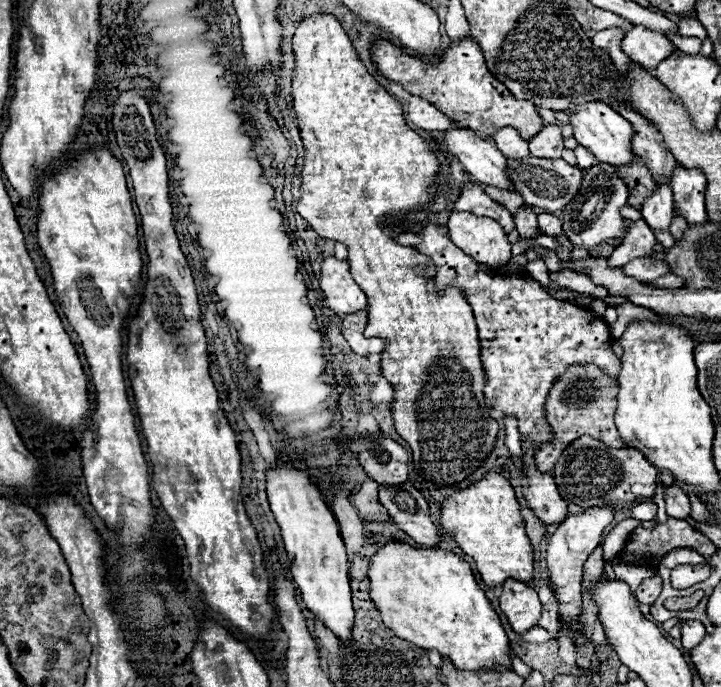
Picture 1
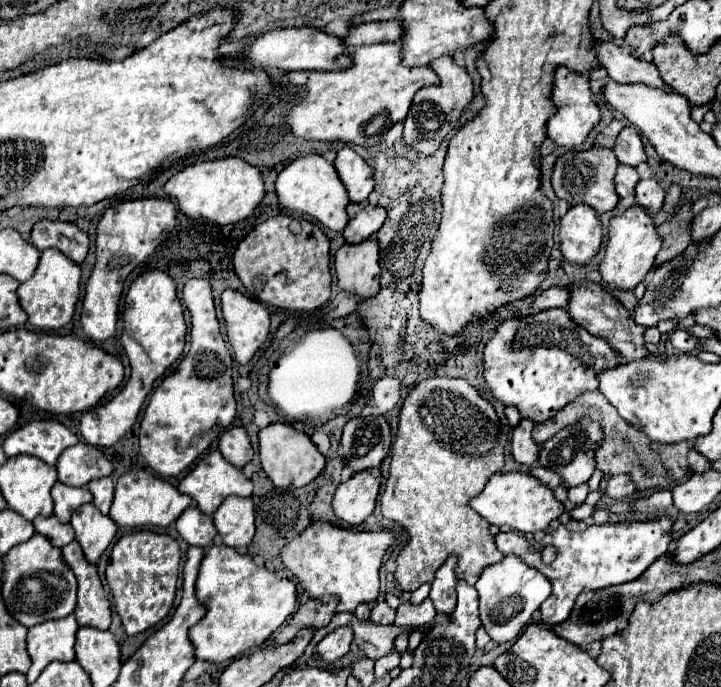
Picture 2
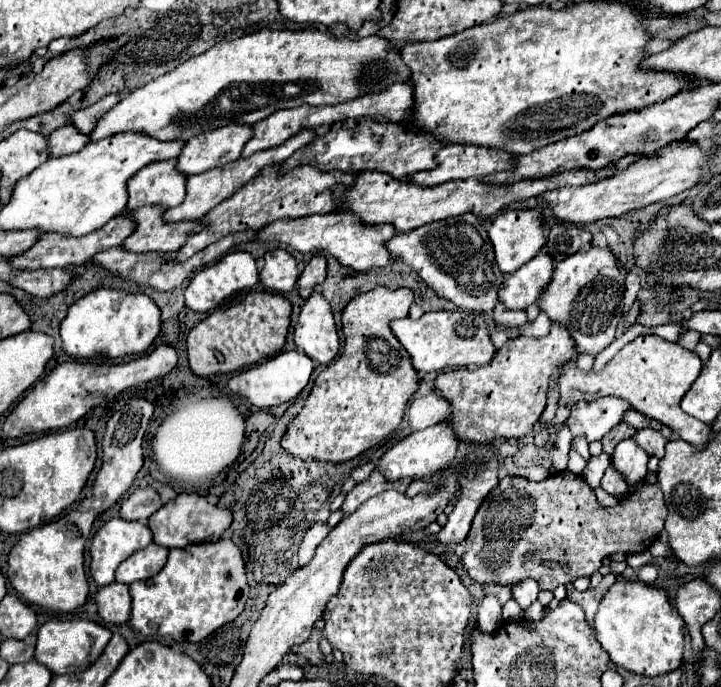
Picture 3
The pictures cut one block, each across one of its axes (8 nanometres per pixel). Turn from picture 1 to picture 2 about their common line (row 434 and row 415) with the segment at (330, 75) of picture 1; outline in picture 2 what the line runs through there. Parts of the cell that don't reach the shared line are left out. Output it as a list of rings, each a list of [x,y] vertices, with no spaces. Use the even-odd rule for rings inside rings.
[[[426,378],[420,380],[404,400],[400,412],[400,426],[396,440],[392,444],[390,476],[386,480],[384,494],[380,498],[384,518],[400,522],[410,534],[410,542],[398,554],[398,568],[394,572],[398,584],[404,592],[416,590],[420,584],[430,584],[434,572],[446,562],[448,556],[456,556],[456,578],[466,580],[470,586],[476,584],[480,572],[500,562],[504,556],[490,536],[490,524],[474,512],[468,502],[484,490],[488,478],[502,470],[504,448],[508,442],[508,432],[500,424],[492,404],[484,400],[474,386],[462,378]]]

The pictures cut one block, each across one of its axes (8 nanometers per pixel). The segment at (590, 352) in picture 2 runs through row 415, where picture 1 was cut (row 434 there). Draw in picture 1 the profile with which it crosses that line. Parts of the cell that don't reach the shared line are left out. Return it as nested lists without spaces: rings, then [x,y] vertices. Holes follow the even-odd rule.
[[[406,220],[406,222],[400,224],[400,228],[402,228],[404,232],[414,232],[414,234],[418,234],[418,238],[422,240],[420,244],[416,244],[416,248],[418,248],[418,252],[422,252],[422,254],[426,254],[426,256],[430,256],[430,258],[434,260],[436,270],[438,270],[438,288],[444,288],[446,284],[454,284],[454,286],[458,286],[458,288],[462,288],[462,290],[466,292],[466,300],[470,302],[470,306],[472,306],[472,310],[474,310],[476,324],[478,324],[478,330],[480,330],[480,358],[482,358],[482,368],[484,368],[484,374],[486,374],[486,386],[484,386],[484,398],[486,398],[486,404],[488,404],[490,408],[502,412],[504,416],[514,416],[514,418],[518,420],[520,436],[522,436],[522,440],[530,440],[530,442],[532,442],[532,452],[538,452],[542,444],[548,444],[548,442],[554,440],[554,430],[552,430],[552,426],[550,426],[548,420],[546,420],[546,410],[544,410],[544,406],[546,406],[548,392],[550,392],[550,388],[554,386],[554,380],[558,380],[558,378],[562,376],[562,372],[566,372],[572,364],[596,364],[604,374],[608,374],[608,376],[612,376],[612,378],[616,378],[616,376],[620,374],[620,360],[618,360],[616,354],[612,352],[612,342],[614,342],[614,338],[610,336],[610,328],[608,328],[606,322],[604,322],[604,326],[598,326],[598,316],[596,316],[590,308],[574,306],[574,304],[570,304],[570,302],[564,302],[564,300],[556,300],[556,298],[552,298],[552,296],[550,296],[550,294],[548,294],[548,292],[546,292],[536,280],[532,280],[528,274],[522,274],[522,276],[516,276],[516,278],[498,276],[498,272],[494,272],[496,276],[484,274],[482,270],[478,270],[478,262],[476,262],[472,256],[464,254],[460,248],[456,248],[456,246],[450,242],[448,236],[444,236],[444,234],[440,232],[440,224],[434,224],[434,222],[432,222],[432,224],[422,224],[422,222]]]

